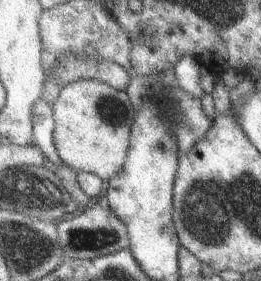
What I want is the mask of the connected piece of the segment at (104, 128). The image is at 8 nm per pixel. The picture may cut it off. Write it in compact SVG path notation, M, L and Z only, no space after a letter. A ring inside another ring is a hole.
M79 79L65 84L50 105L54 122L52 143L65 166L76 173L91 173L105 183L125 162L134 120L125 91L115 90L101 81Z

